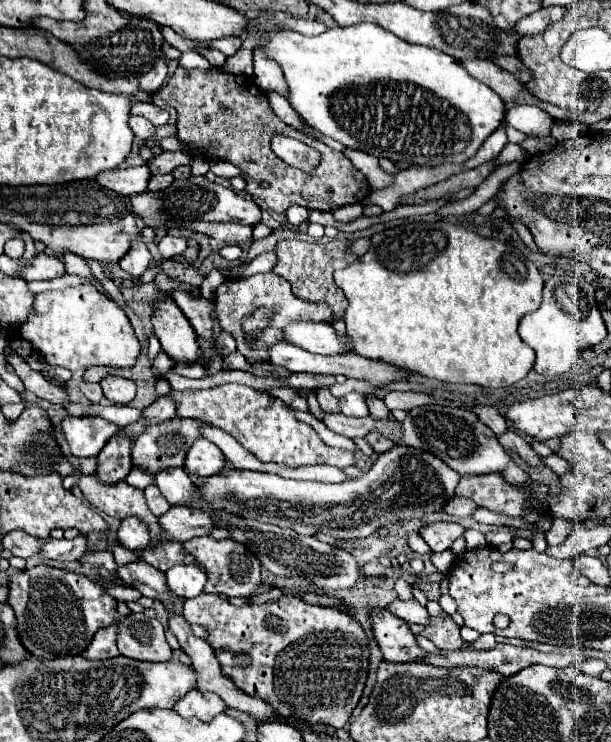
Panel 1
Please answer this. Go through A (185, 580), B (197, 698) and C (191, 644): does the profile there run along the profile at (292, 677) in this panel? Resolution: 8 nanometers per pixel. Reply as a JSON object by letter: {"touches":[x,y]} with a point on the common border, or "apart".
{"A":{"touches":[194,596]},"B":"apart","C":{"touches":[234,683]}}

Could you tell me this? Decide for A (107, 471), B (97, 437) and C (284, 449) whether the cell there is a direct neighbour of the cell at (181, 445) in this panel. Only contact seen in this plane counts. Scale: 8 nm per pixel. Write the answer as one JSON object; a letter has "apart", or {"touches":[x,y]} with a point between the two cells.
{"A":{"touches":[130,452]},"B":"apart","C":{"touches":[189,417]}}

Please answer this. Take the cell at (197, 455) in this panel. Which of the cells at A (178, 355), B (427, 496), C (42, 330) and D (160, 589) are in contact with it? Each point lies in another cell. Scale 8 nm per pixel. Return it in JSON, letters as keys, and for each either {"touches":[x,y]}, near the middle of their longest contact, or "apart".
{"A":"apart","B":{"touches":[211,474]},"C":"apart","D":"apart"}

